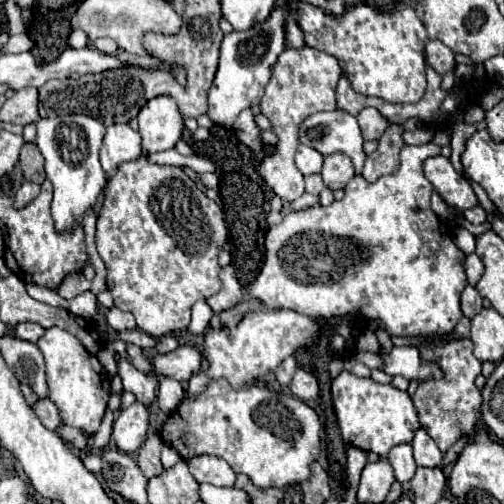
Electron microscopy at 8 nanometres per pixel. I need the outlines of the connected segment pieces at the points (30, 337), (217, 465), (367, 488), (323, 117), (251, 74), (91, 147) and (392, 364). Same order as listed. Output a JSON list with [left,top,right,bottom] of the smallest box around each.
[[14,323,46,343],[188,455,236,487],[358,461,394,503],[300,109,366,173],[208,7,284,127],[36,113,106,231],[380,347,440,381]]

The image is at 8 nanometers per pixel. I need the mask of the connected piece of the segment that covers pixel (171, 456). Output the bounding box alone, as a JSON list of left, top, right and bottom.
[162,445,180,469]

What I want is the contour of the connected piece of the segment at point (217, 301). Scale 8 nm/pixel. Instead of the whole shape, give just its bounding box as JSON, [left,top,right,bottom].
[206,265,242,313]

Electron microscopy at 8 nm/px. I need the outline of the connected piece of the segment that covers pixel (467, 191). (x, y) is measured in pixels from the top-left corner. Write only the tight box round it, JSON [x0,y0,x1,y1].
[422,155,478,211]

